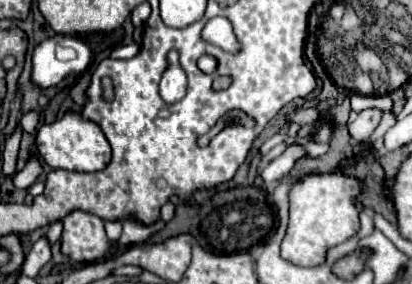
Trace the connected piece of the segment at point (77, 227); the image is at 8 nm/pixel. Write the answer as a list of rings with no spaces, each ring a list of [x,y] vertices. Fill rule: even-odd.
[[[71,211],[63,219],[61,253],[75,263],[93,263],[105,257],[109,239],[105,235],[103,219],[85,211]]]

